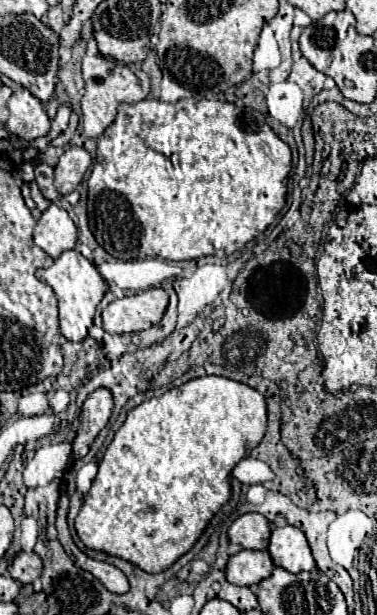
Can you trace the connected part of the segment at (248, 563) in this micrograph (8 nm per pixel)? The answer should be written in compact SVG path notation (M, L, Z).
M239 551L233 557L229 557L225 577L233 585L249 587L269 577L271 571L273 571L273 563L269 561L267 551Z

